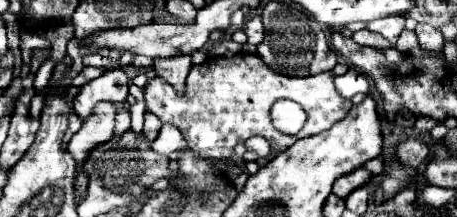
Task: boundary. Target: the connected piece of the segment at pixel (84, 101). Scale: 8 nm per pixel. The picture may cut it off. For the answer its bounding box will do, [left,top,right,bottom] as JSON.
[74,68,128,118]

